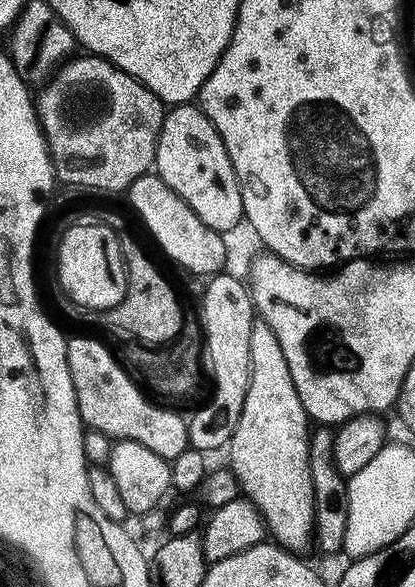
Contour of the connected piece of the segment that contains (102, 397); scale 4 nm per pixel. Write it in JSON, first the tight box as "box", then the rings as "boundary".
{"box":[67,335,188,462],"boundary":[[[72,335],[67,341],[67,361],[79,413],[87,428],[111,437],[112,441],[141,442],[141,446],[149,446],[153,454],[168,462],[187,449],[188,421],[171,409],[174,407],[152,402],[148,393],[127,377],[128,369],[115,361],[114,354],[101,341]]]}

